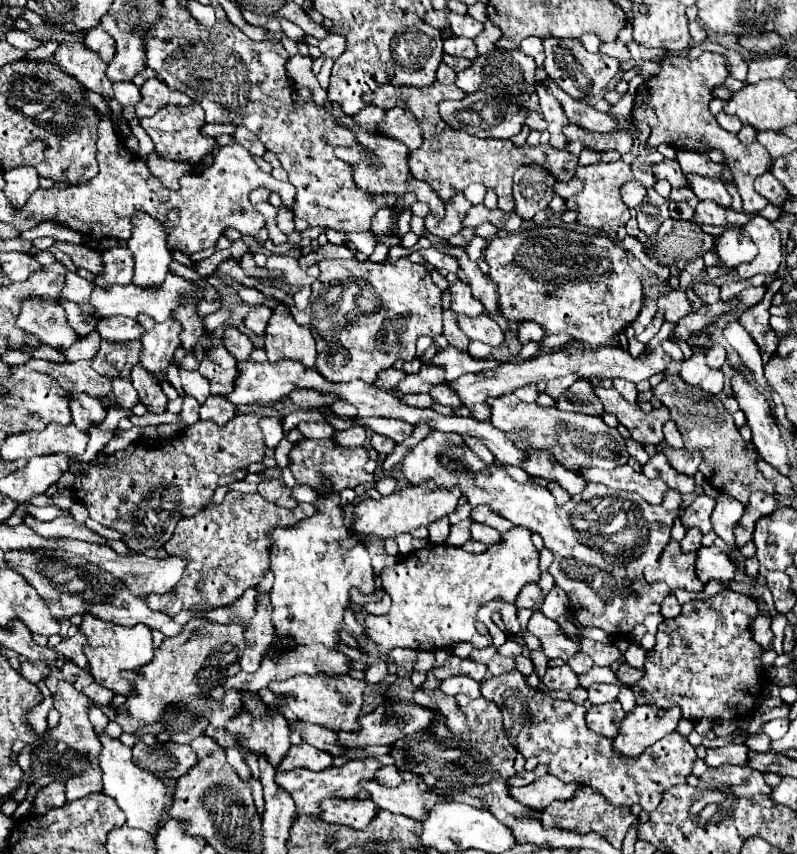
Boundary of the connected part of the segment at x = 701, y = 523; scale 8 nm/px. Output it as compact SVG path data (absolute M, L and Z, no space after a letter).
M702 494L698 496L682 514L682 524L684 528L700 528L702 534L710 532L712 530L712 522L710 522L710 514L714 510L714 498Z

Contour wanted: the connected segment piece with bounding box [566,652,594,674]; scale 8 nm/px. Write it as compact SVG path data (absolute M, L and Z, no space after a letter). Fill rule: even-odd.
M580 654L578 658L572 658L570 662L566 662L576 674L584 674L584 672L588 672L592 666L594 666L594 662L592 662L592 658L588 656L588 654Z

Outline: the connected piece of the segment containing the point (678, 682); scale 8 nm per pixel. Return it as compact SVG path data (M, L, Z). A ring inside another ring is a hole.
M724 590L724 592L718 592L716 596L712 598L706 598L706 600L692 600L692 602L686 602L682 606L682 614L678 618L670 618L670 620L664 620L660 626L658 626L658 632L656 632L656 646L652 652L648 652L648 660L646 660L646 666L644 666L644 676L640 682L636 682L632 686L634 690L634 696L636 696L636 704L650 704L650 706L656 706L658 708L658 716L662 716L668 708L672 706L680 706L682 708L682 716L688 718L688 720L700 720L700 718L708 718L708 720L740 720L740 718L746 718L752 714L752 710L756 708L756 702L762 698L760 690L768 684L768 676L766 676L766 668L762 666L760 662L760 656L762 656L762 646L754 640L754 634L752 634L752 622L754 618L758 616L758 604L744 596L744 594L736 594L736 592L730 592L730 590Z

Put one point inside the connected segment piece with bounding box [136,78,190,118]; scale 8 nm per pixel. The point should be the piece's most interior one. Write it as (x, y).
(155, 94)

